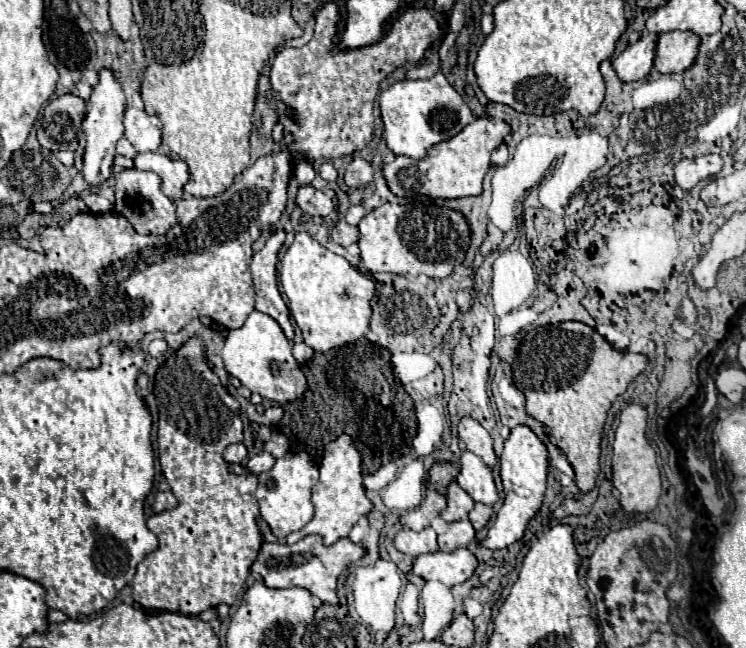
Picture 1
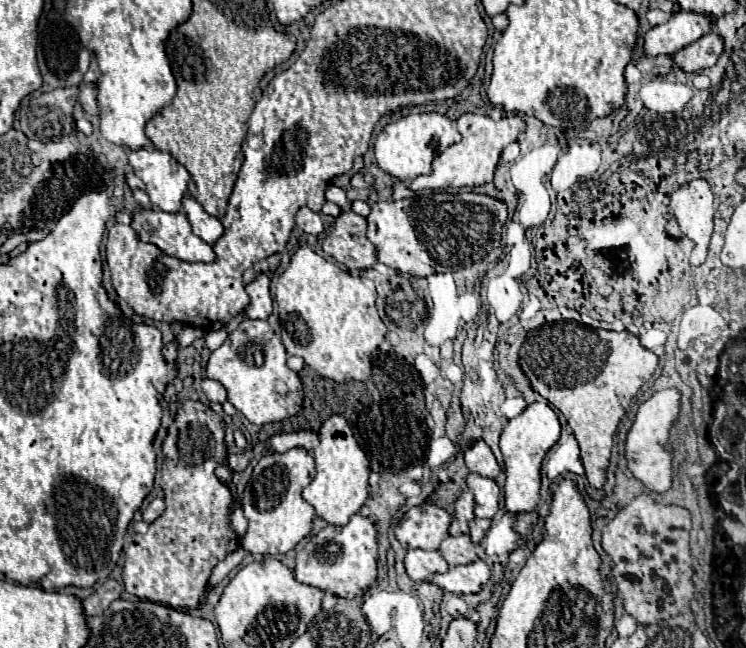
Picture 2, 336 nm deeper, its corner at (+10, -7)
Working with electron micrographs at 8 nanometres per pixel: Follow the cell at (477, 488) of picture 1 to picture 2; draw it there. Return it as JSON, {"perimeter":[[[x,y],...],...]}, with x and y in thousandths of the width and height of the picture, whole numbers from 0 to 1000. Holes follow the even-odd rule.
{"perimeter":[[[635,728],[627,731],[625,744],[635,762],[638,799],[660,799],[668,790],[668,775],[670,775],[670,753],[665,750],[665,744]]]}

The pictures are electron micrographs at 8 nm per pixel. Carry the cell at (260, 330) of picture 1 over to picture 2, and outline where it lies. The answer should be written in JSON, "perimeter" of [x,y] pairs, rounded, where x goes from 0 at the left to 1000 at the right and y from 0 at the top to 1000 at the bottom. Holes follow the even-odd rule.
{"perimeter":[[[324,494],[300,531],[282,546],[276,580],[303,599],[306,620],[338,654],[378,651],[405,627],[405,590],[399,577],[383,565],[381,531],[357,494]]]}

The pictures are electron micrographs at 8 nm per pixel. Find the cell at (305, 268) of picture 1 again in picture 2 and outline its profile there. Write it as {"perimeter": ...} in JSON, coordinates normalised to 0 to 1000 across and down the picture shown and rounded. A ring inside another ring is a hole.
{"perimeter":[[[399,383],[389,401],[389,410],[374,426],[367,460],[375,485],[375,522],[386,546],[405,549],[408,559],[424,571],[429,580],[442,583],[448,590],[469,590],[469,586],[493,586],[499,577],[499,549],[512,531],[520,506],[509,494],[501,463],[504,444],[493,429],[472,426],[458,417],[448,404],[424,392],[416,383]]]}

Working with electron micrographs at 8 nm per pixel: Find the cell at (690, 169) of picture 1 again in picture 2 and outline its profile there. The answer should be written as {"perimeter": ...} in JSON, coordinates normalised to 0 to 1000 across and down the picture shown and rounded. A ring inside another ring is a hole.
{"perimeter":[[[928,278],[909,290],[898,306],[898,321],[906,330],[912,355],[930,373],[930,386],[925,392],[928,410],[938,410],[946,401],[957,336],[954,309],[957,302],[946,278]]]}

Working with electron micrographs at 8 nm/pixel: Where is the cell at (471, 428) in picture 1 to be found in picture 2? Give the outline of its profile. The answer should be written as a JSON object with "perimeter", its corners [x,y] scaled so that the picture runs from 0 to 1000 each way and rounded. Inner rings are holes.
{"perimeter":[[[649,679],[635,682],[622,698],[622,710],[625,710],[625,719],[630,722],[630,728],[638,728],[649,738],[665,738],[670,731],[670,719],[668,719],[657,688]]]}

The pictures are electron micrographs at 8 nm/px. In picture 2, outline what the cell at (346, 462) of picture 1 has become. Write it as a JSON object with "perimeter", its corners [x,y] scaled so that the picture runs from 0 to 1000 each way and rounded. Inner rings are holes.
{"perimeter":[[[442,642],[432,654],[426,676],[429,685],[418,694],[424,707],[424,735],[416,744],[416,750],[408,753],[405,769],[416,775],[424,793],[434,799],[440,809],[461,812],[493,769],[493,735],[496,735],[493,707],[488,694],[480,688],[469,654],[458,642]]]}

